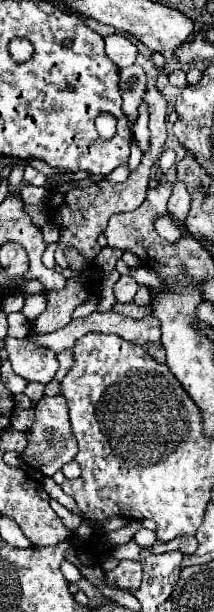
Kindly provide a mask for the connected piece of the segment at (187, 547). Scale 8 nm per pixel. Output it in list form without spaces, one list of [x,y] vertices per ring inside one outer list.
[[[181,535],[175,537],[169,543],[161,543],[161,545],[153,545],[151,553],[165,553],[165,551],[183,551],[185,555],[193,555],[197,549],[197,539],[193,535]]]

